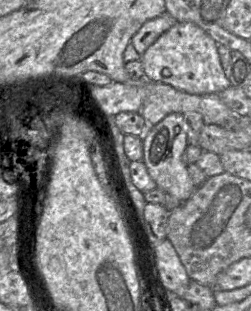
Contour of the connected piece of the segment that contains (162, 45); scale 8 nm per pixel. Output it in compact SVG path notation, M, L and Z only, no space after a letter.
M177 21L161 34L158 39L141 55L145 79L168 84L175 89L190 94L219 94L231 86L221 65L217 43L204 30L192 22Z

